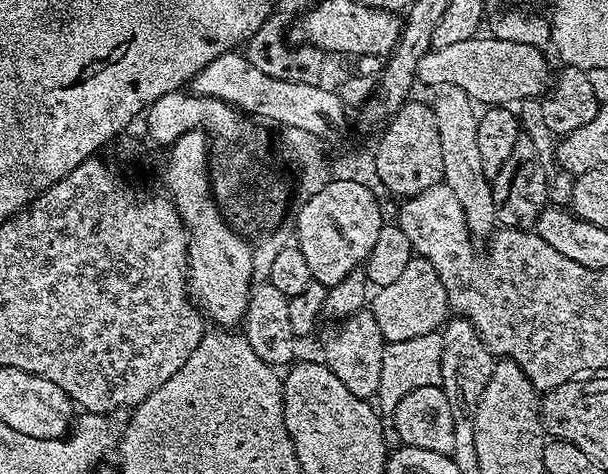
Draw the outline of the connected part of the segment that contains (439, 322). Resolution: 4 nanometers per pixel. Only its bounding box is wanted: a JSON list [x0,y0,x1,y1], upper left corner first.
[370,259,450,342]

